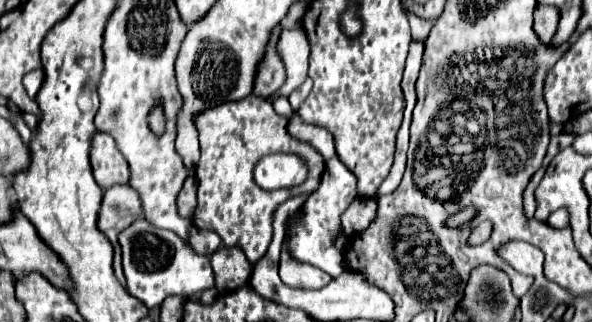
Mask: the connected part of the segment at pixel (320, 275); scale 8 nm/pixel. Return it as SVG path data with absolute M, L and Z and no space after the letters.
M286 224L286 238L282 244L282 256L280 256L280 278L290 288L304 288L304 290L318 290L324 288L332 278L322 272L316 266L296 262L288 254L288 224Z

